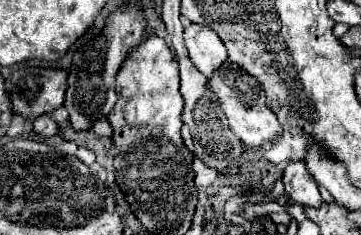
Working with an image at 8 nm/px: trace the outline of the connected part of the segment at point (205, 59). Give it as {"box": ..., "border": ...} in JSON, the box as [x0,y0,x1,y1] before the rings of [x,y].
{"box":[184,24,228,78],"border":[[[188,24],[184,28],[184,44],[192,64],[206,78],[212,78],[212,74],[228,60],[226,46],[208,24]]]}

